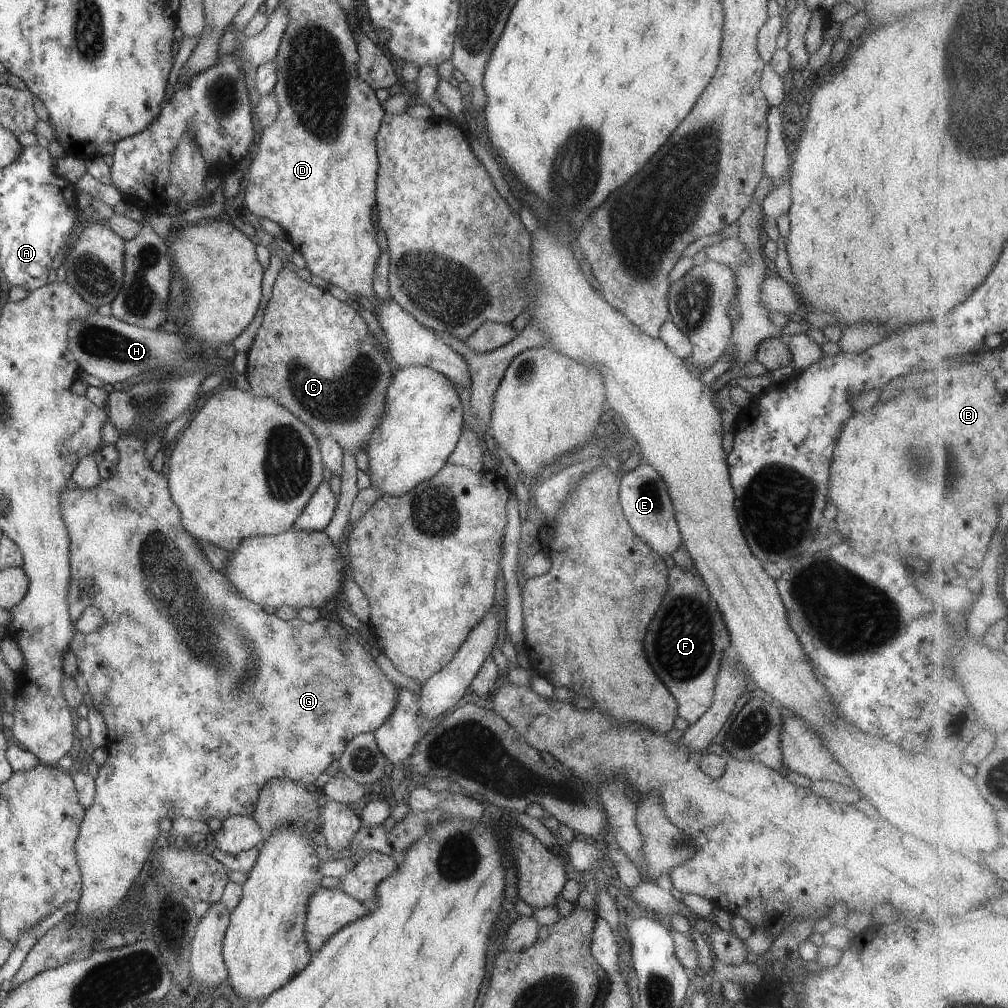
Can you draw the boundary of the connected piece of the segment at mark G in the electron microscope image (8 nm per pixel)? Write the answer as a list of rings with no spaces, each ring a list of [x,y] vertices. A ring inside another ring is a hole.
[[[121,434],[113,444],[118,457],[115,472],[109,478],[101,479],[95,486],[86,489],[79,487],[73,490],[61,489],[58,494],[58,507],[70,542],[67,600],[68,615],[73,624],[73,630],[68,642],[68,650],[76,658],[77,670],[83,676],[89,694],[93,694],[93,708],[105,720],[107,742],[109,742],[105,746],[106,761],[98,768],[94,778],[92,803],[85,809],[74,842],[81,875],[81,888],[80,897],[76,900],[76,911],[73,914],[82,923],[113,915],[110,910],[121,904],[129,888],[134,884],[135,878],[141,872],[145,858],[151,852],[151,846],[159,832],[158,824],[161,818],[174,821],[181,817],[205,823],[213,817],[220,821],[231,815],[251,817],[261,786],[273,777],[289,779],[306,788],[311,787],[317,776],[333,760],[338,760],[351,738],[359,733],[374,731],[386,719],[386,716],[393,710],[398,693],[397,686],[385,679],[381,670],[377,668],[377,664],[371,659],[369,652],[361,647],[357,638],[347,632],[345,626],[339,626],[337,619],[325,620],[319,617],[312,623],[306,623],[295,617],[284,621],[273,613],[265,613],[261,605],[237,594],[235,590],[226,585],[224,583],[226,576],[211,566],[207,557],[201,552],[197,540],[181,526],[180,512],[171,500],[167,479],[160,472],[151,469],[150,462],[146,459],[144,444],[145,440],[142,441],[135,435]],[[87,577],[92,580],[90,597],[83,592],[82,584],[79,582],[81,578]],[[89,604],[97,606],[103,612],[105,624],[97,632],[83,634],[74,628],[74,624]],[[157,620],[159,620],[161,632],[165,632],[165,640],[163,636],[157,634]]]

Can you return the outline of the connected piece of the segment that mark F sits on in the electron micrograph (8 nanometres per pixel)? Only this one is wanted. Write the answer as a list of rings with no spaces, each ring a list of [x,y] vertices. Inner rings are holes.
[[[691,562],[690,569],[673,565],[668,569],[666,591],[655,609],[643,637],[644,653],[656,677],[676,700],[677,716],[692,725],[712,703],[716,676],[720,669],[722,652],[730,644],[730,636],[717,603],[709,596],[705,583]]]

